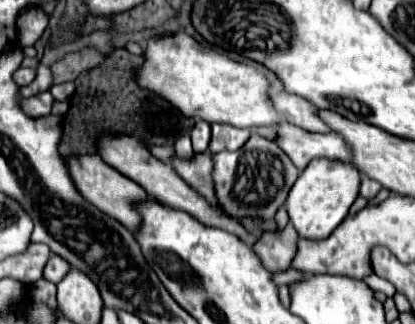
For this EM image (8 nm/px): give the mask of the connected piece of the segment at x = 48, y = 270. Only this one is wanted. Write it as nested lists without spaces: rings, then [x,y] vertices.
[[[53,255],[53,257],[49,259],[49,263],[47,263],[47,267],[45,267],[43,277],[49,279],[49,281],[53,281],[53,283],[59,283],[69,271],[71,271],[69,263],[65,263],[65,259],[61,259],[59,255]]]

